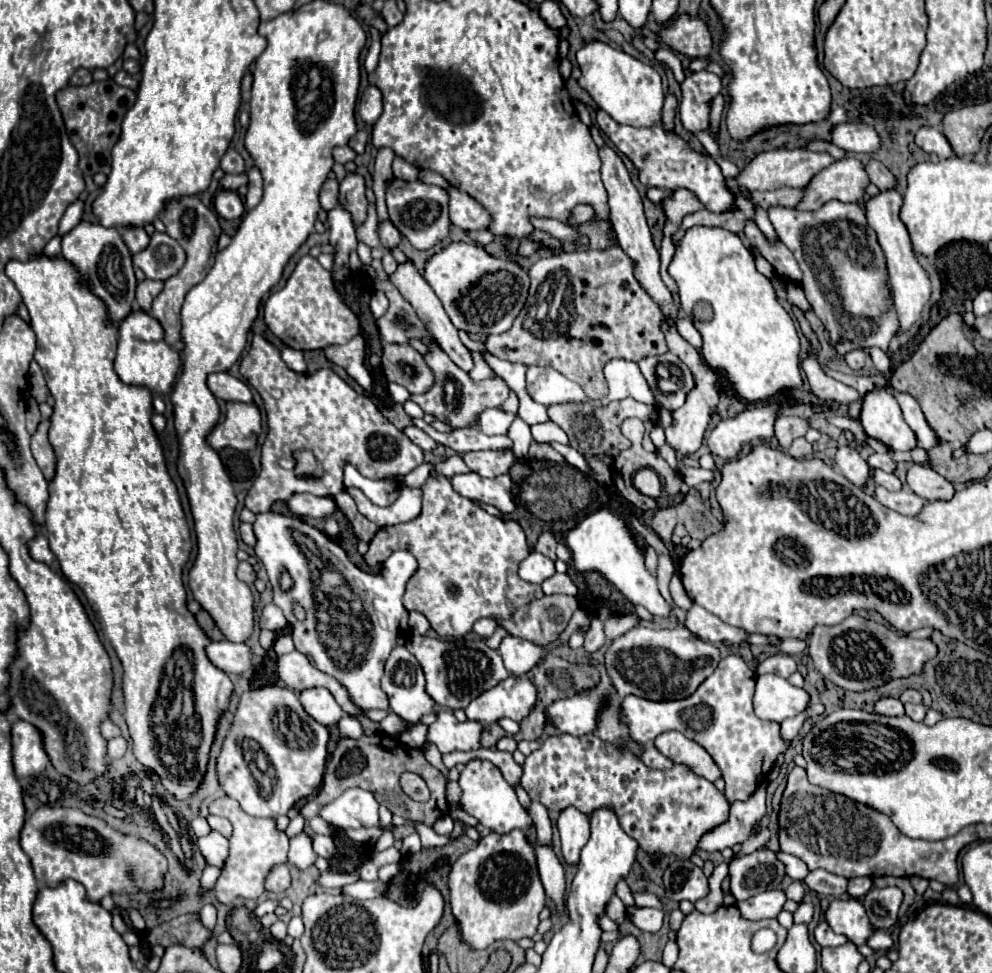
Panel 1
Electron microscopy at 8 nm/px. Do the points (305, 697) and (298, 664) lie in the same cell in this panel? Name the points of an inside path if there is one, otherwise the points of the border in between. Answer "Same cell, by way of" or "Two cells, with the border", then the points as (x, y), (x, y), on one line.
Two cells, with the border (298, 694), (313, 687), (327, 688), (336, 699), (336, 702), (349, 715)

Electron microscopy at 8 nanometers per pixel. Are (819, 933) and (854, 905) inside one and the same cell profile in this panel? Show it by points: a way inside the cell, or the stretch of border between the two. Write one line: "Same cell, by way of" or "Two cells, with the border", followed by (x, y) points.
Two cells, with the border (824, 919), (825, 921), (828, 921), (830, 928), (832, 928), (832, 930), (836, 934), (847, 936), (848, 940)

